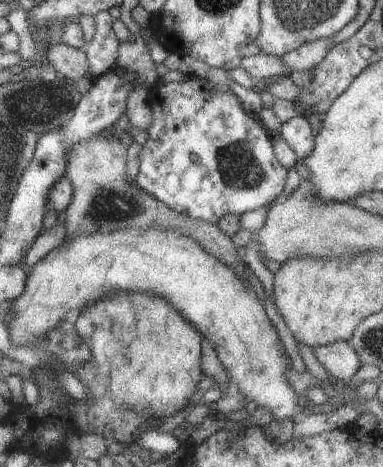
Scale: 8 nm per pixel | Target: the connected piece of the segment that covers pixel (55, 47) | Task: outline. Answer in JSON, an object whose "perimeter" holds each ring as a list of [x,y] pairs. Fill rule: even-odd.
{"perimeter":[[[63,41],[53,43],[46,50],[55,72],[61,72],[65,79],[72,82],[81,79],[90,67],[85,50],[69,46]]]}

